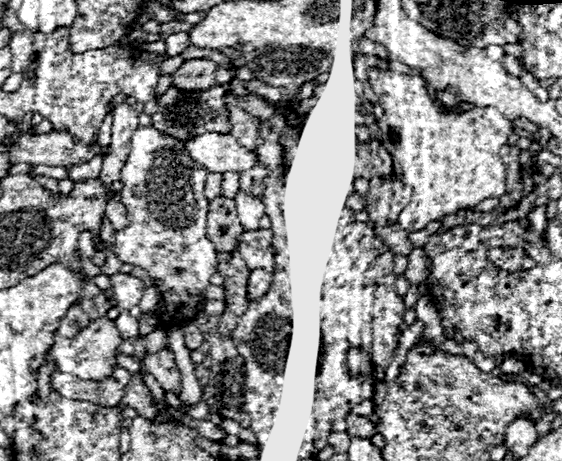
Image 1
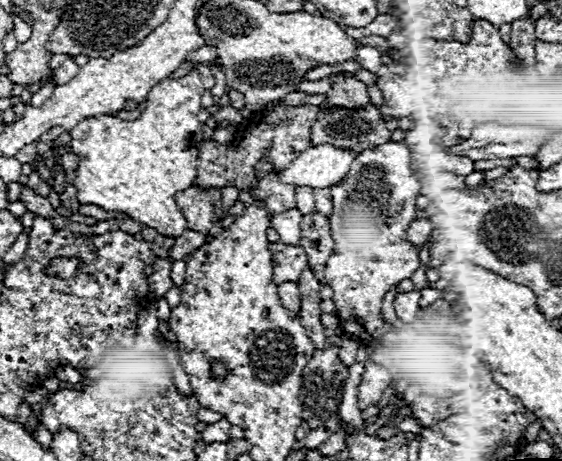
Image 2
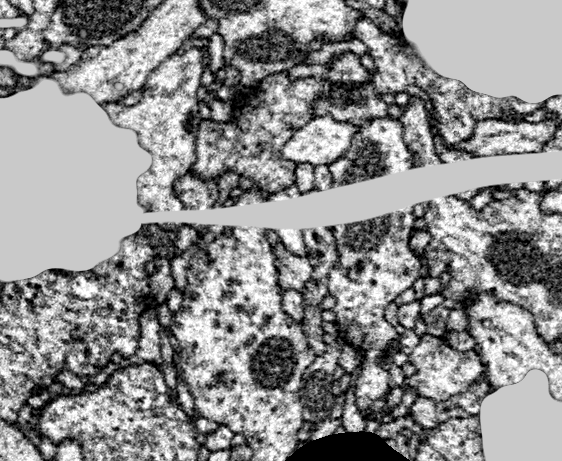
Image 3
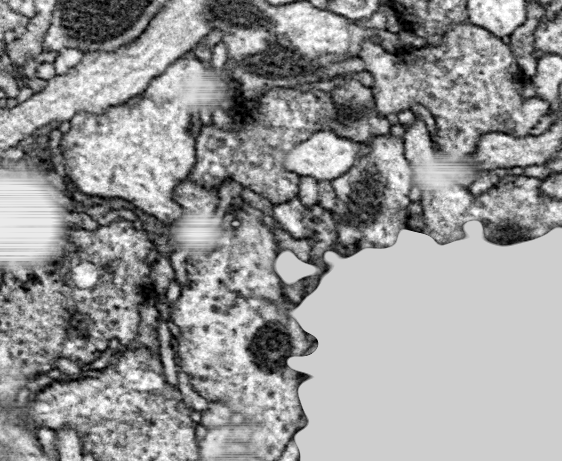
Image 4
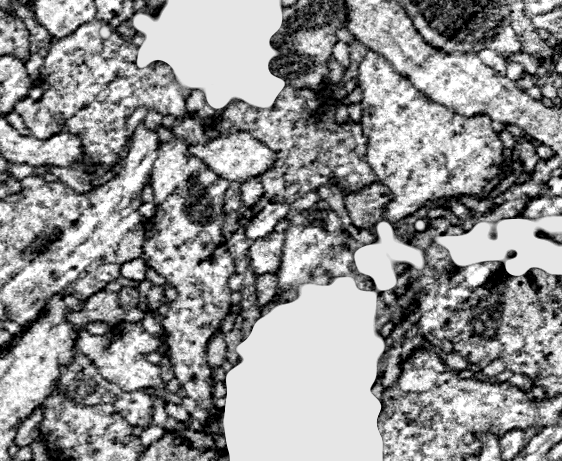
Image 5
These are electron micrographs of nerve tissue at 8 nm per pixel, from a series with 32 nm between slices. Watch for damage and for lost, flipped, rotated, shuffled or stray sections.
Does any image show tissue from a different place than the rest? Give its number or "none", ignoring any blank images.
none

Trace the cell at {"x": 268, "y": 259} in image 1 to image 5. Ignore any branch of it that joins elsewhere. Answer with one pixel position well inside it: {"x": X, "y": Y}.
{"x": 265, "y": 253}

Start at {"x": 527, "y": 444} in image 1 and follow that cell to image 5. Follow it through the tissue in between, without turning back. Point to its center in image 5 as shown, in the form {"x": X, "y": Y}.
{"x": 489, "y": 460}

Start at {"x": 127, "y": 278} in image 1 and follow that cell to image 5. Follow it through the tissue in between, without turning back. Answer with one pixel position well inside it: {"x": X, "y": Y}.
{"x": 155, "y": 294}

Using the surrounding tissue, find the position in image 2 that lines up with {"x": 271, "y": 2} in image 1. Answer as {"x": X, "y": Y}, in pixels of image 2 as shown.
{"x": 279, "y": 14}

